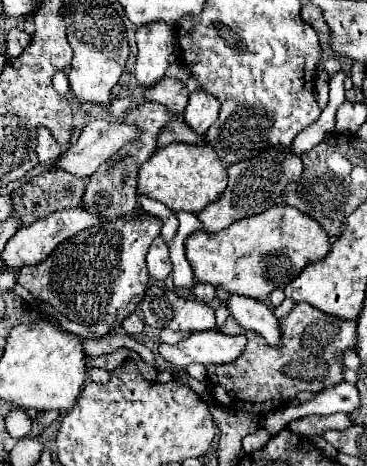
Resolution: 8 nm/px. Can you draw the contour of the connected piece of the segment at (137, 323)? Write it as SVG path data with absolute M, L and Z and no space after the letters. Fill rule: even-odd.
M131 314L129 318L125 318L123 320L123 330L129 334L129 336L133 336L133 334L141 334L143 332L143 320L137 316L137 314Z

